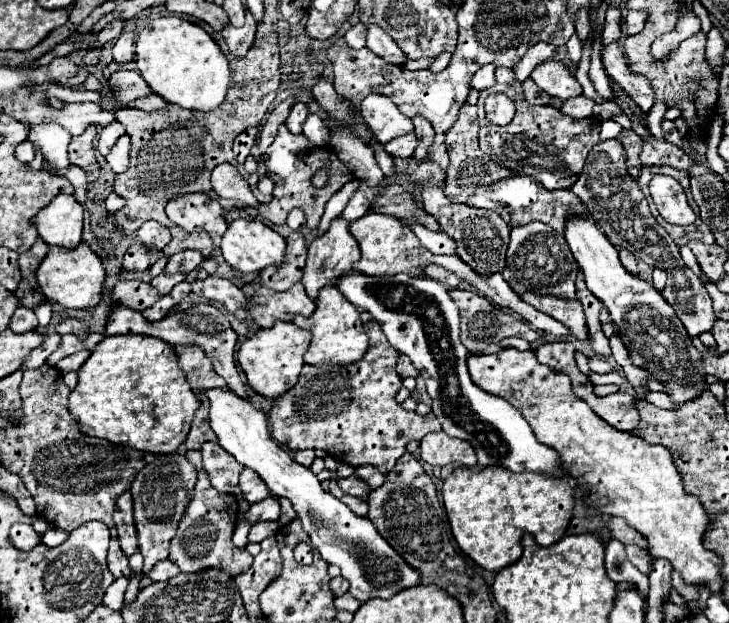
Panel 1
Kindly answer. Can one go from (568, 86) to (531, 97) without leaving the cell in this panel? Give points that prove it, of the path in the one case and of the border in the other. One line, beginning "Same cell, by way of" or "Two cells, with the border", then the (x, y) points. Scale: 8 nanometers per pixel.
Two cells, with the border (529, 78), (532, 79), (532, 81), (534, 81), (534, 83), (536, 83), (536, 85), (542, 91), (545, 91), (548, 95), (551, 95), (551, 97)

